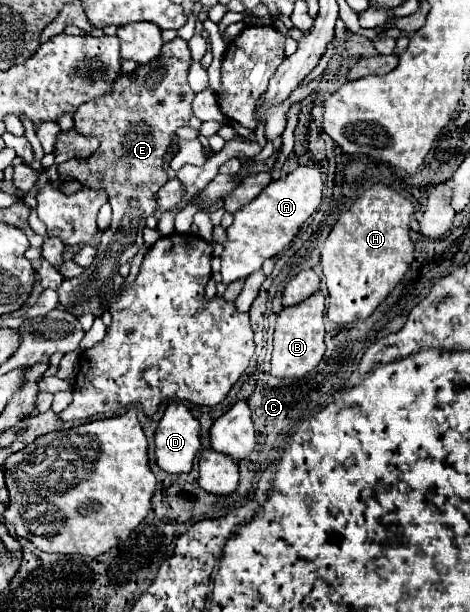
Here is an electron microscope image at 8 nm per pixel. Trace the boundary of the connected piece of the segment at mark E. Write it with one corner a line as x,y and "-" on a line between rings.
175,37
163,45
157,61
139,65
135,71
121,75
113,83
109,95
83,103
77,109
75,129
85,137
97,137
101,145
89,159
61,163
59,171
75,177
81,185
105,191
113,207
113,221
101,237
95,263
81,277
65,279
57,287
59,309
71,311
73,315
99,315
101,303
121,287
123,277
119,275
119,265
129,263
141,249
145,219
155,211
155,193
169,179
163,169
163,155
175,139
175,131
189,125
193,115
191,101
195,93
187,83
191,63
193,59
187,41

